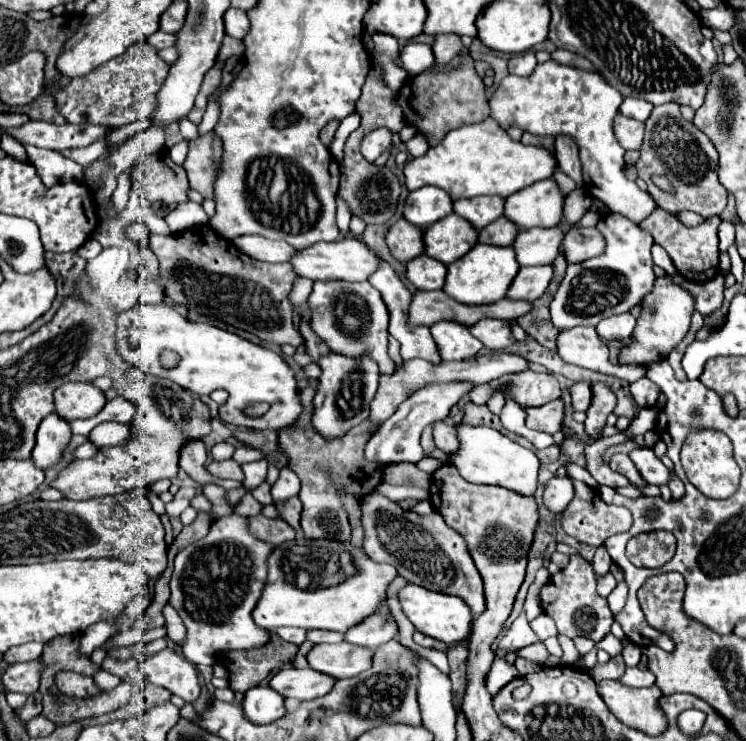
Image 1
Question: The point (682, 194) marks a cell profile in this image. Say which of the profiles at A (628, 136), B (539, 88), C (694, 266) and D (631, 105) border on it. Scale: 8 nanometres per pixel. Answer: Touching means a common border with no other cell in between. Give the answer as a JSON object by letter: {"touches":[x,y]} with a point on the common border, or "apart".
{"A":{"touches":[643,136]},"B":{"touches":[652,198]},"C":{"touches":[666,211]},"D":{"touches":[649,114]}}

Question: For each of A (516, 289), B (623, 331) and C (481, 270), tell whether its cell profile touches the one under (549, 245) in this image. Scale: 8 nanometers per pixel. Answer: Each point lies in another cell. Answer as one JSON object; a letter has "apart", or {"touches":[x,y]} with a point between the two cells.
{"A":{"touches":[536,265]},"B":"apart","C":{"touches":[515,256]}}

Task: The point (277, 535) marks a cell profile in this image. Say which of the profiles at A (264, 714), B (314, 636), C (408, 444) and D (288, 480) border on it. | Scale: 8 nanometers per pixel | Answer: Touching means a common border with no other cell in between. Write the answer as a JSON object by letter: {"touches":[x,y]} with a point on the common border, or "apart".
{"A":"apart","B":"apart","C":"apart","D":"apart"}

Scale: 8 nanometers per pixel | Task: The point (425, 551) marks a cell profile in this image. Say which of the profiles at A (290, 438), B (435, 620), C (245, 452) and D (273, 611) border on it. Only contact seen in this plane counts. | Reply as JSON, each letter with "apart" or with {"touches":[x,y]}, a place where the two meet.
{"A":{"touches":[368,493]},"B":{"touches":[445,593]},"C":"apart","D":{"touches":[378,561]}}

